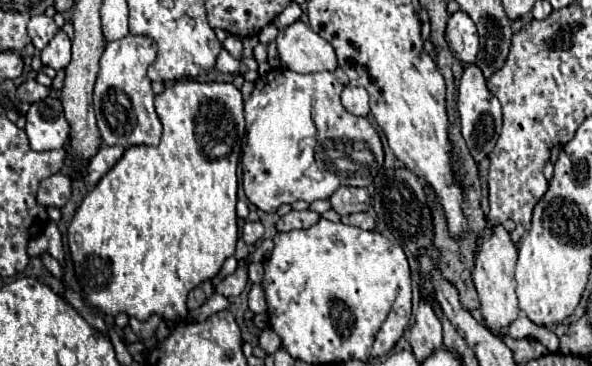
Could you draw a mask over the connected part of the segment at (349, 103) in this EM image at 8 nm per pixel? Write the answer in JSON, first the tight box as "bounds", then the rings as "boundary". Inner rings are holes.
{"bounds":[341,85,369,117],"boundary":[[[345,85],[343,93],[341,93],[341,103],[349,113],[353,113],[357,117],[369,115],[369,95],[363,87]]]}

